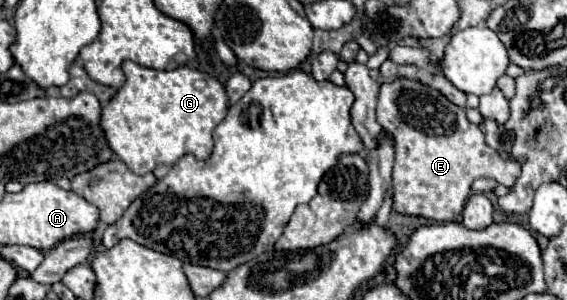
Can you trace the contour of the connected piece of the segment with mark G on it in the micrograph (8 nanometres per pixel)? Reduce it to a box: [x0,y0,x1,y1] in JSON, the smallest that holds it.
[101,61,229,175]

